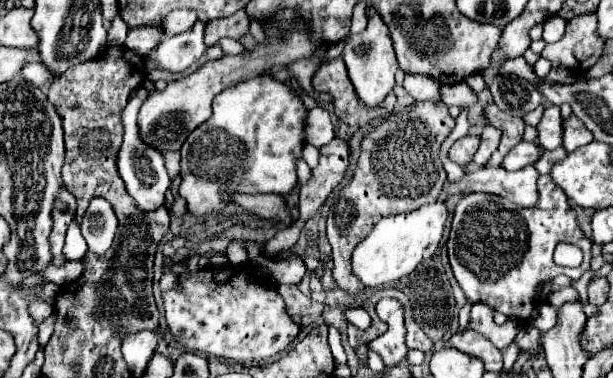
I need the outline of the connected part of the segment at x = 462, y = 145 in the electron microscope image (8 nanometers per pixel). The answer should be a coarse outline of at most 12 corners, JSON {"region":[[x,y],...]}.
{"region":[[478,136],[452,144],[448,158],[464,168],[480,144]]}

